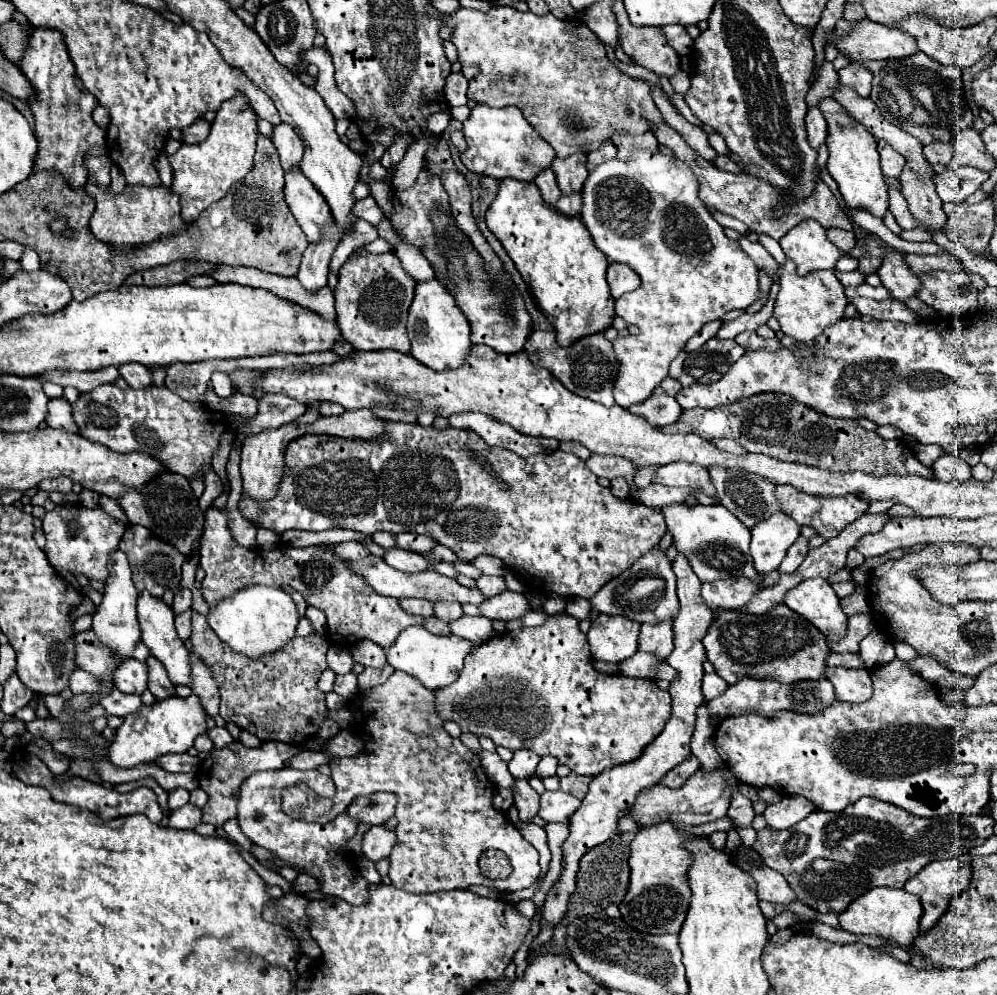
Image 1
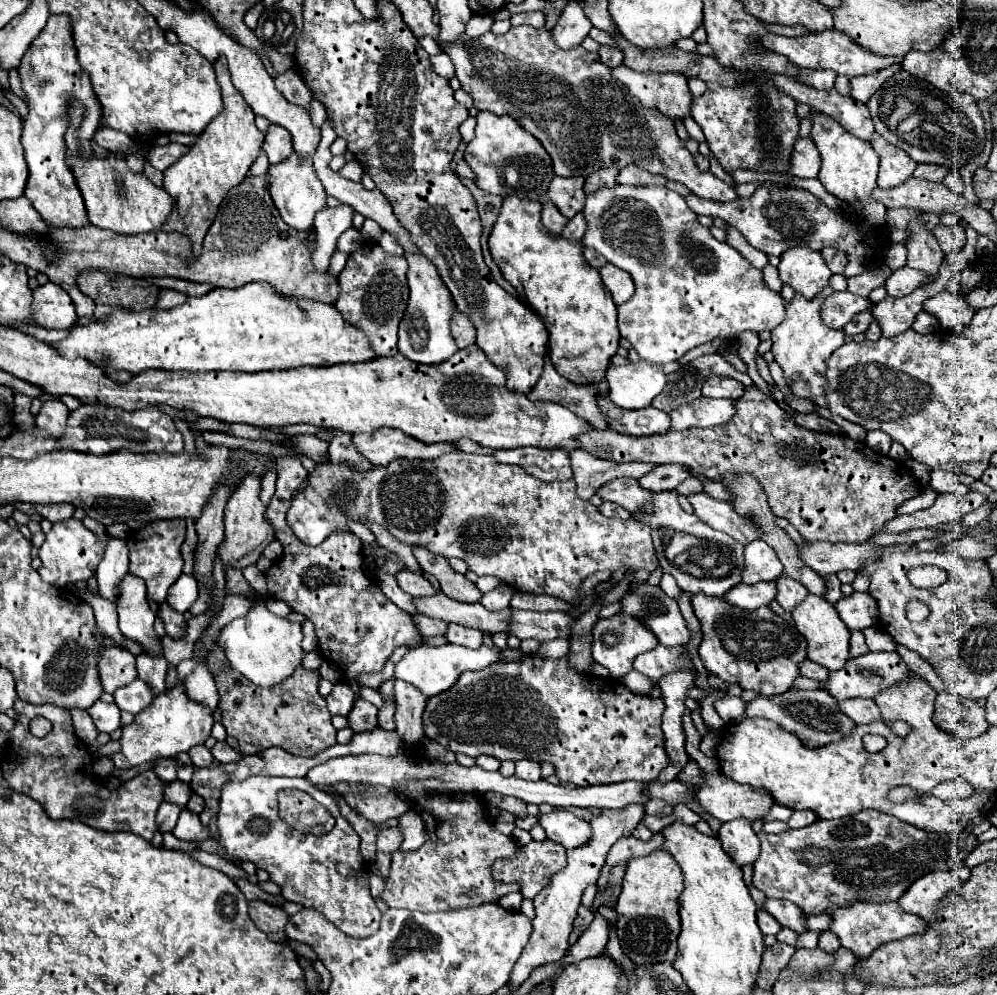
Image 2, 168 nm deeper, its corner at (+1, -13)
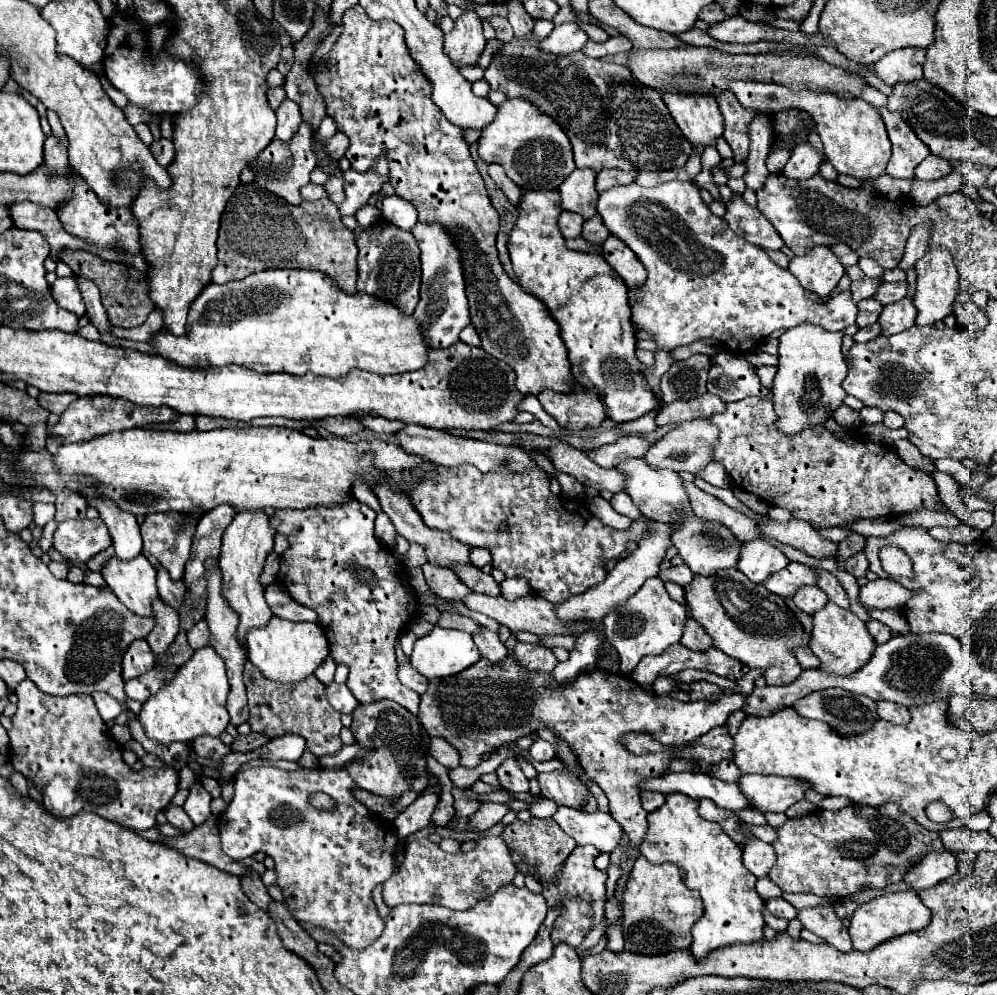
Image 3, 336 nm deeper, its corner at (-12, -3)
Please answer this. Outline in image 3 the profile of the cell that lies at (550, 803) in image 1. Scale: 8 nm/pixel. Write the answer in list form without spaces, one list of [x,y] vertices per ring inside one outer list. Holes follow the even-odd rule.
[[[558,807],[554,821],[566,831],[578,845],[594,845],[598,851],[610,853],[618,847],[622,827],[604,811],[578,811],[574,807]]]

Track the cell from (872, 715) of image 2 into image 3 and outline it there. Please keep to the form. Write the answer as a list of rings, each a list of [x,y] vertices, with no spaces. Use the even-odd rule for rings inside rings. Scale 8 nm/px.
[[[878,701],[876,703],[876,713],[880,719],[886,719],[894,725],[904,725],[910,721],[910,713],[904,705],[892,703],[892,701]]]

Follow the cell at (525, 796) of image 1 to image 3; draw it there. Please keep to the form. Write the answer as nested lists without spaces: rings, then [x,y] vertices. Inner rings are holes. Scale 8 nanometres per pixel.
[[[510,757],[506,763],[502,763],[500,769],[496,771],[496,775],[498,775],[500,785],[506,791],[510,791],[510,793],[528,793],[528,783],[530,781],[520,771],[520,767],[518,767],[518,763],[516,763],[514,757]]]

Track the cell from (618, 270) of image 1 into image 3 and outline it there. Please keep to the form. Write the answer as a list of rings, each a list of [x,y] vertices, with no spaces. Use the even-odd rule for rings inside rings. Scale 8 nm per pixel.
[[[610,235],[604,241],[602,255],[612,265],[612,269],[624,279],[624,283],[630,289],[636,289],[636,287],[644,285],[644,281],[646,281],[644,265],[638,261],[638,257],[634,253],[630,253],[630,249],[618,237]]]

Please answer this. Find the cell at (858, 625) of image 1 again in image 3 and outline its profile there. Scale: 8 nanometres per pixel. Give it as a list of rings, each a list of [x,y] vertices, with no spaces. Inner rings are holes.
[[[868,621],[868,631],[870,631],[870,635],[874,637],[876,643],[886,643],[892,637],[890,629],[880,621]]]

